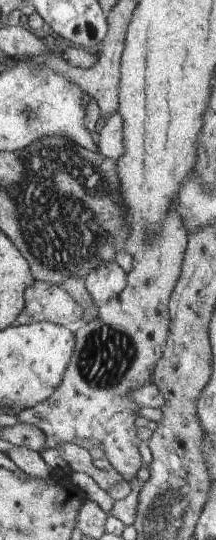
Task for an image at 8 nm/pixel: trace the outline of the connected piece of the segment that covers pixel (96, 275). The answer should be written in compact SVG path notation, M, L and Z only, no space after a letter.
M115 260L99 264L85 277L87 291L96 304L101 305L119 295L127 285L127 274Z

